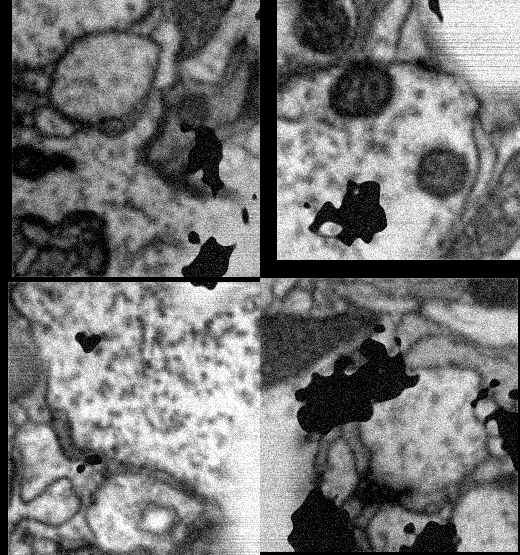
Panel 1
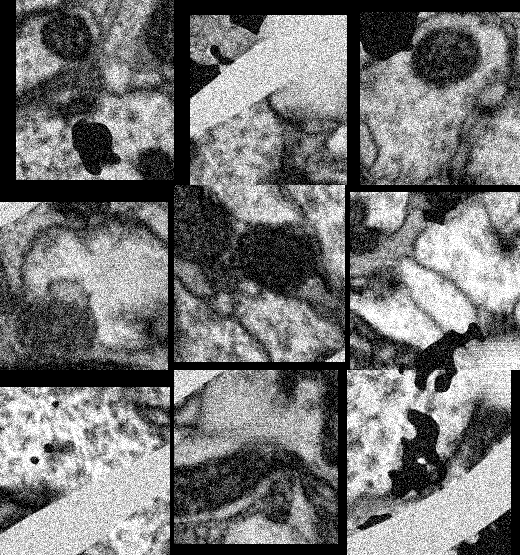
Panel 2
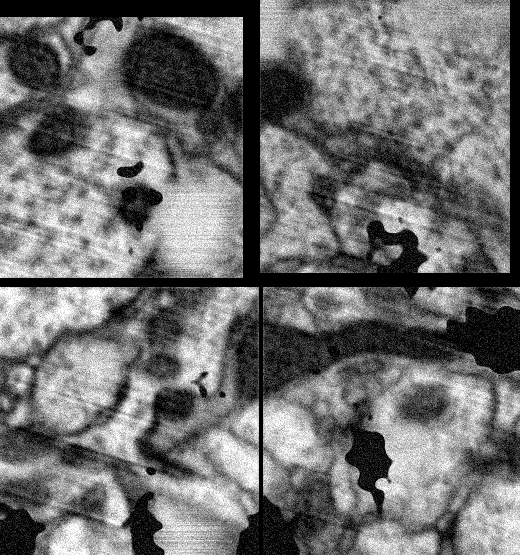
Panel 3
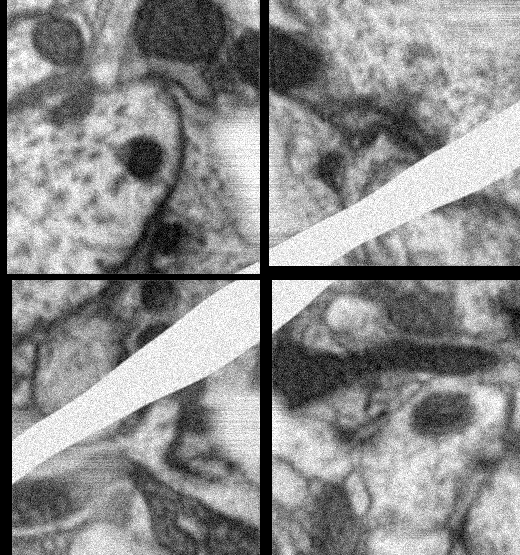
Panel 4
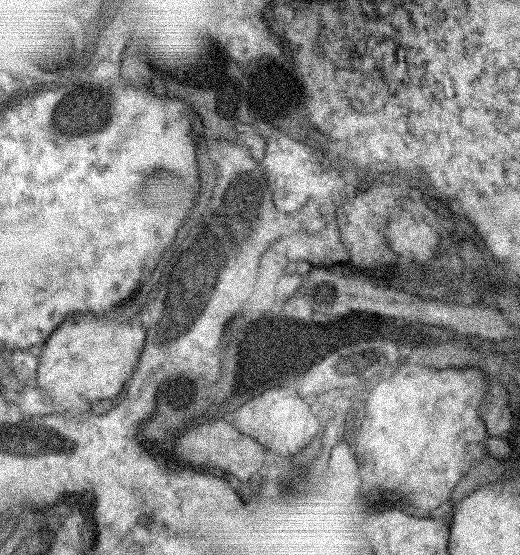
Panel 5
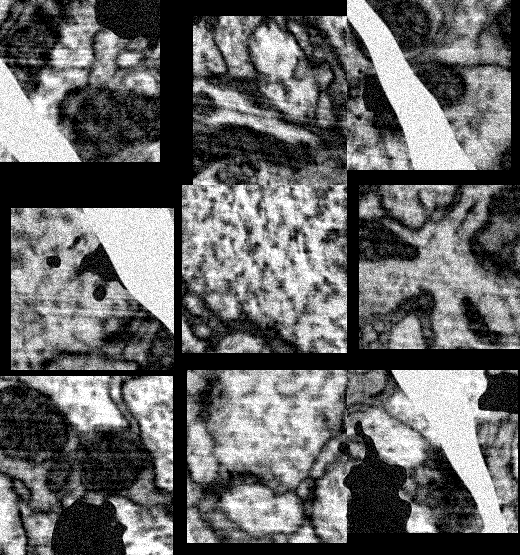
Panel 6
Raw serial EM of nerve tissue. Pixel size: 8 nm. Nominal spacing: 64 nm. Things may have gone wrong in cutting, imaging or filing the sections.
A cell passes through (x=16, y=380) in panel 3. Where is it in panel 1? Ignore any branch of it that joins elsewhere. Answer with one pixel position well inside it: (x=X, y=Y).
(x=35, y=80)

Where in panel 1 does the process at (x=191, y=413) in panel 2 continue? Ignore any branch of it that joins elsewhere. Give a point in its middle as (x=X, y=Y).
(x=51, y=121)

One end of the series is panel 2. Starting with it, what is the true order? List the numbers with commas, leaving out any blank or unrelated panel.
2, 4, 3, 6, 5, 1

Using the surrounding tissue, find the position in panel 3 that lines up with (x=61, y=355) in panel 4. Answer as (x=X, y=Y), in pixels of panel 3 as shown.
(x=58, y=379)

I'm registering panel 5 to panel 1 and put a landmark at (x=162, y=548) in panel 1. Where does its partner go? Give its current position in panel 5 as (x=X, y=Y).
(x=414, y=267)

